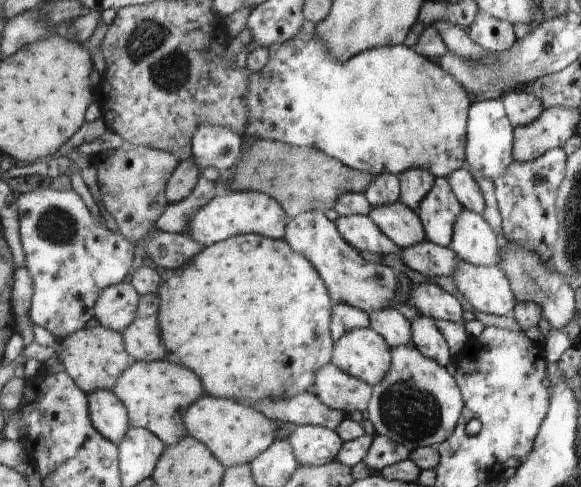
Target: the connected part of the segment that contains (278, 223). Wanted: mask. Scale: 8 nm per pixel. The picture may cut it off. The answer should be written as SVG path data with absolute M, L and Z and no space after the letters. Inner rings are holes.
M230 191L225 196L214 196L191 221L187 232L192 239L204 247L238 234L258 234L272 239L286 237L288 215L272 196L258 192Z

